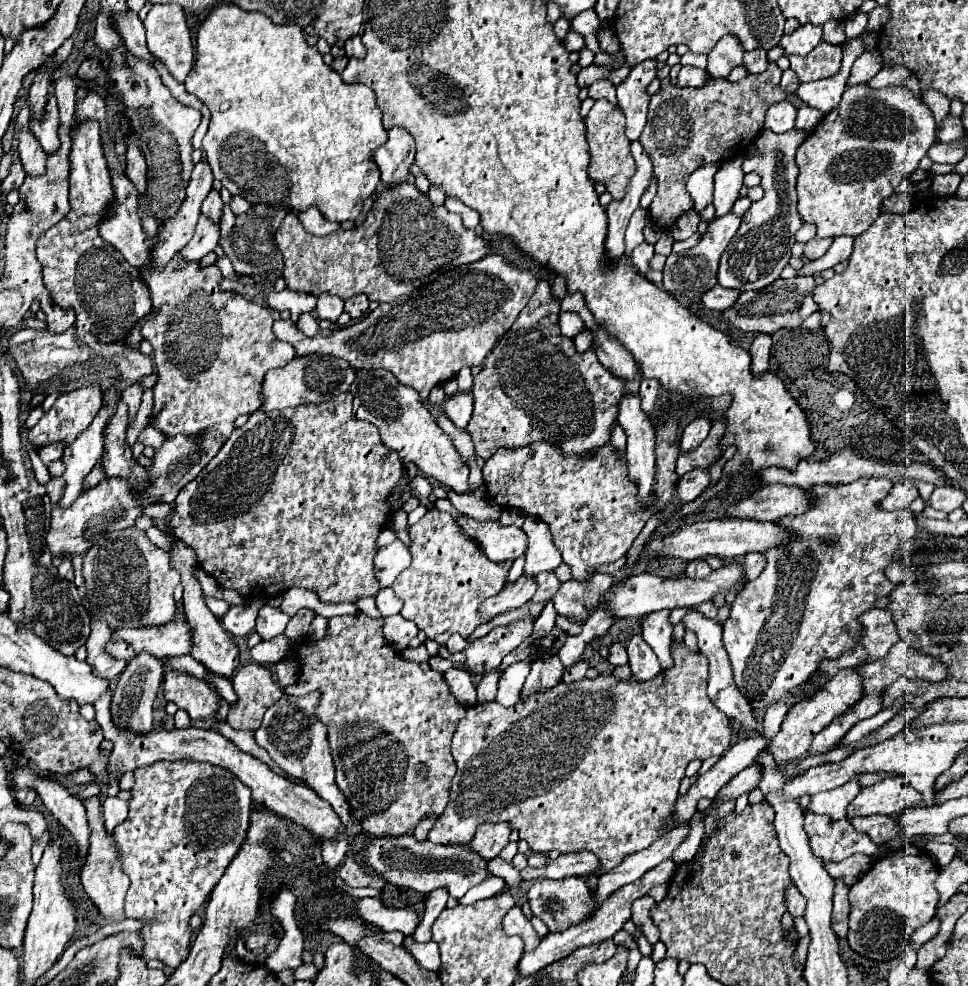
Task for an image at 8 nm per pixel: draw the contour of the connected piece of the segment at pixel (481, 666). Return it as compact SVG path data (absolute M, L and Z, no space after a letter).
M535 616L521 618L521 620L511 622L507 626L495 628L485 638L469 644L463 650L467 656L467 668L475 674L493 672L495 668L499 668L501 660L509 652L513 652L525 638L531 636L535 620L537 620Z

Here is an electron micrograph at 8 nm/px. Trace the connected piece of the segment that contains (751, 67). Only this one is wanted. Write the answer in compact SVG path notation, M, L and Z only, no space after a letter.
M761 48L745 52L745 56L743 56L743 66L745 66L747 74L761 74L761 72L765 72L767 64L769 64L767 62L767 52L763 52Z

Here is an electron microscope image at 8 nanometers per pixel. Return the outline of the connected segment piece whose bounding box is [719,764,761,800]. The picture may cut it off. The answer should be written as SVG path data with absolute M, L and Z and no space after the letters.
M751 764L751 768L745 768L743 772L739 772L735 778L731 778L731 782L727 786L721 788L719 798L727 800L727 798L739 798L745 792L751 792L759 786L761 780L761 772L757 768L757 764Z

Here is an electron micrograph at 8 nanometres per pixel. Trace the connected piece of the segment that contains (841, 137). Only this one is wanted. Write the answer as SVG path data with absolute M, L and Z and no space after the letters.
M867 84L847 86L841 102L823 116L815 130L805 138L797 150L797 210L805 222L817 226L819 238L835 236L859 236L881 214L883 198L895 194L895 188L903 178L909 178L919 160L935 142L935 118L929 106L915 98L907 86L889 86L889 88L869 88Z

